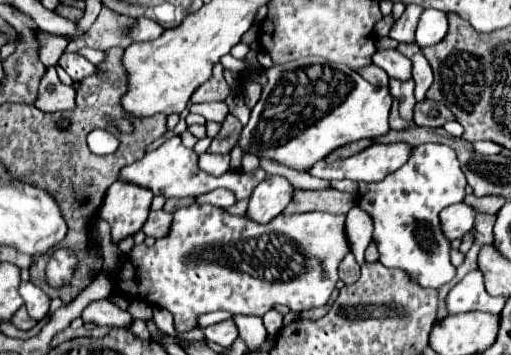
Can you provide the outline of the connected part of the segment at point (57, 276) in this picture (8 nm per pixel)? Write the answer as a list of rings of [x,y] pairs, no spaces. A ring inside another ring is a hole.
[[[56,250],[48,262],[48,282],[52,286],[62,286],[70,280],[72,272],[74,272],[74,266],[76,266],[76,258],[74,258],[74,252],[70,250]]]

